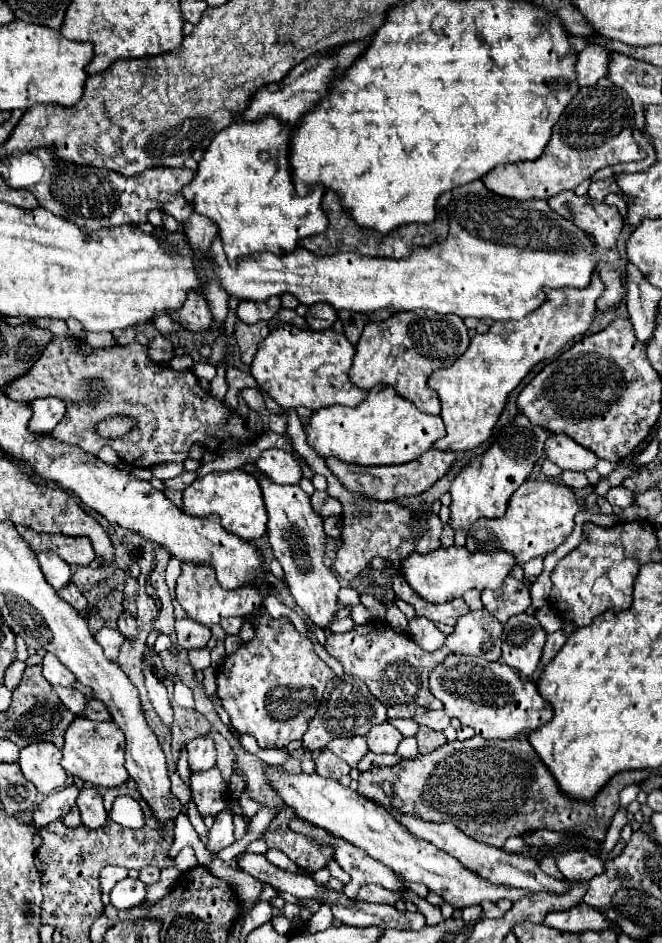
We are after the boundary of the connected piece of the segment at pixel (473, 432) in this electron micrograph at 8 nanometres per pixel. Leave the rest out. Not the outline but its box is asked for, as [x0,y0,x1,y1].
[429,277,603,451]

